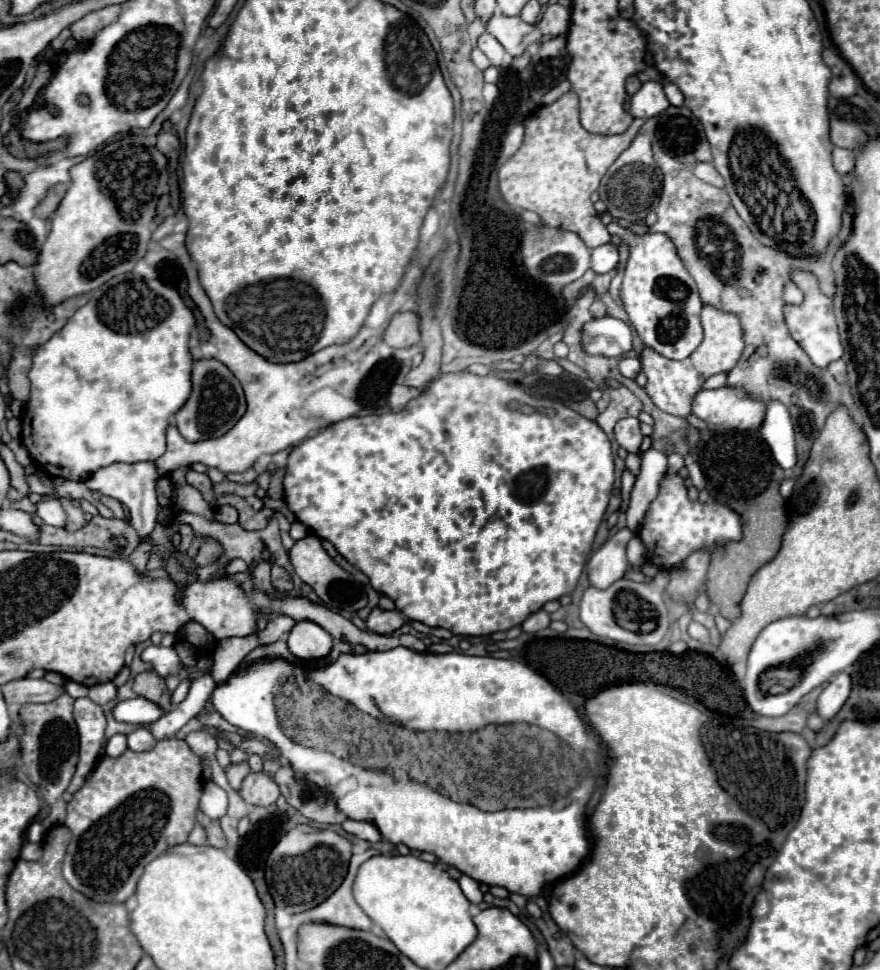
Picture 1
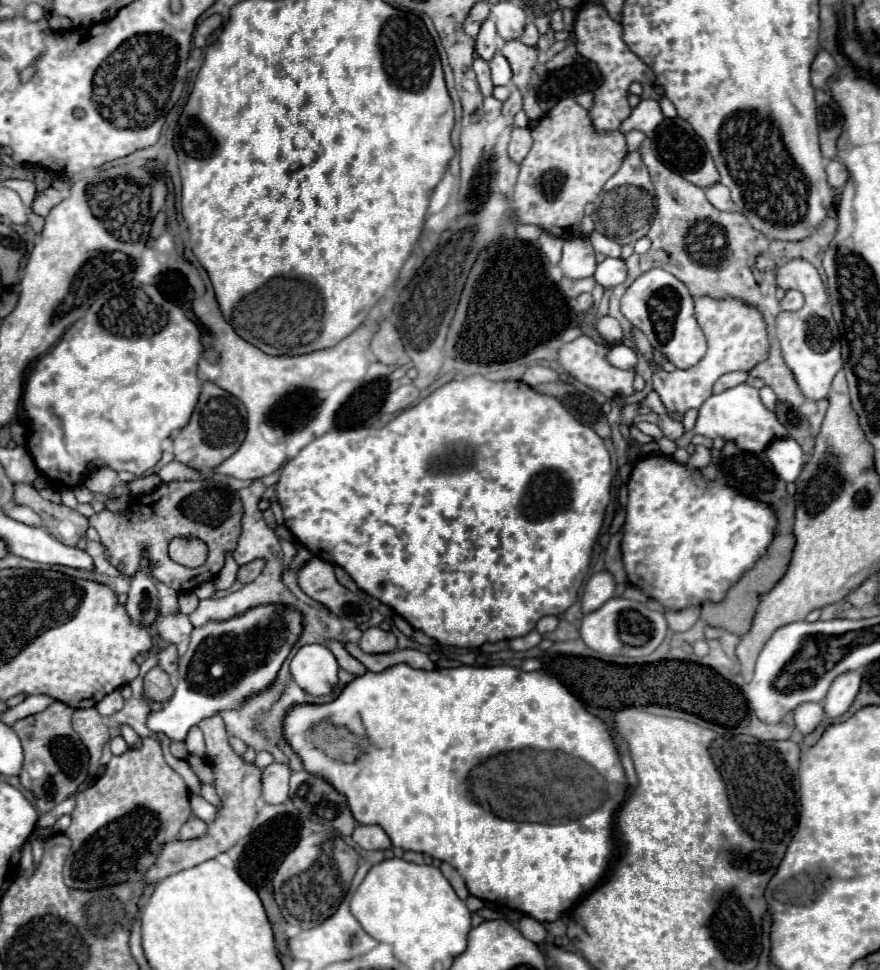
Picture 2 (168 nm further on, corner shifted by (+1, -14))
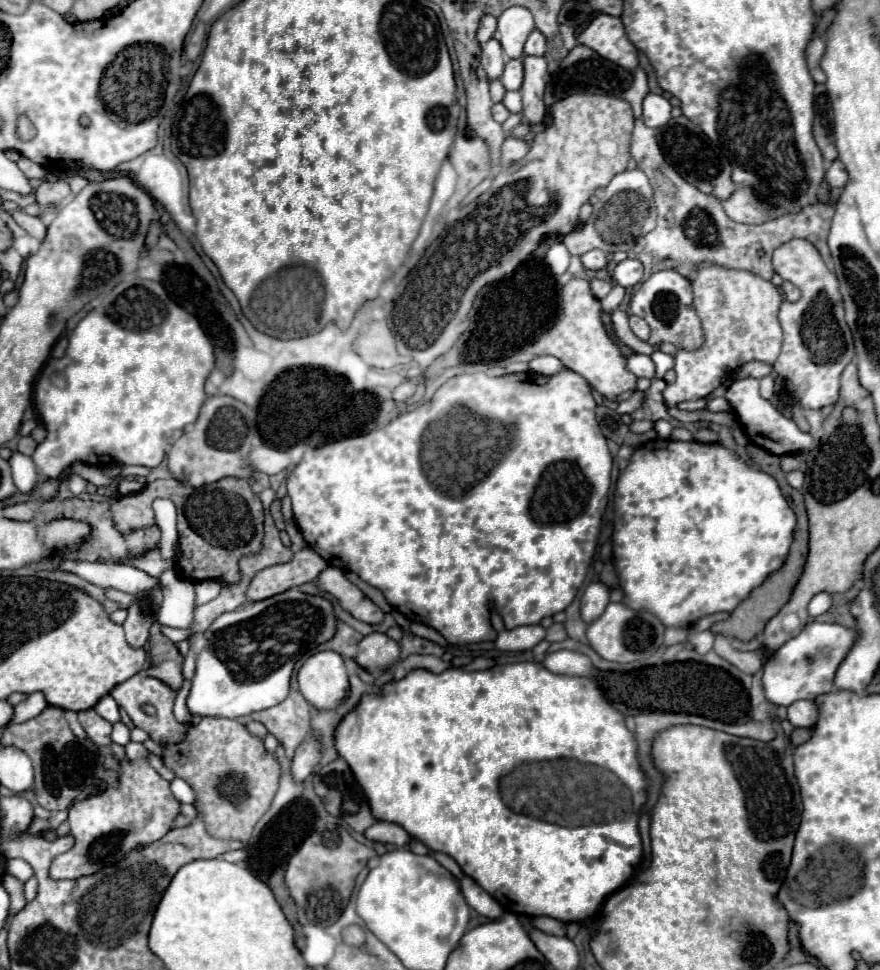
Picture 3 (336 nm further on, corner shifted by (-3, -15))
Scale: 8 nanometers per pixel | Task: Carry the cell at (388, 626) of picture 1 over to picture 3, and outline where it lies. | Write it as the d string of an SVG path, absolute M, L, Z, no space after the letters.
M371 632L359 642L359 652L355 660L365 670L385 670L399 660L399 644L387 634Z

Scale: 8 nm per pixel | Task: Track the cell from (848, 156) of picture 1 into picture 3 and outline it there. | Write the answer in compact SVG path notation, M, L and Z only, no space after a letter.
M835 160L831 164L831 168L825 174L825 180L829 182L831 188L841 188L847 184L847 172L845 172L845 166L841 164L841 160Z

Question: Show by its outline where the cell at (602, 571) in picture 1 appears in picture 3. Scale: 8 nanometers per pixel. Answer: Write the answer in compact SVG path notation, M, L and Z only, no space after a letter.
M603 582L589 584L581 596L581 618L589 624L589 620L601 616L607 604L609 604L609 588Z

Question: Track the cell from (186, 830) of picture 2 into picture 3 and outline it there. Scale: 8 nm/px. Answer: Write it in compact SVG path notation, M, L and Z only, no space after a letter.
M183 804L181 812L179 812L177 820L175 820L175 826L179 826L179 828L181 826L189 826L195 818L197 818L197 808L191 806L191 804Z

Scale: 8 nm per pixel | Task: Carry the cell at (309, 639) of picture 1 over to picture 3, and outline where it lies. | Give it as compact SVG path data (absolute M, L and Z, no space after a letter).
M331 650L309 656L297 674L299 690L315 708L335 708L349 690L345 660Z

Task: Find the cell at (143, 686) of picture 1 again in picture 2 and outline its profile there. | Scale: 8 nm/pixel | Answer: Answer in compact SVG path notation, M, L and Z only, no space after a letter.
M153 667L145 675L145 697L149 701L167 701L173 695L173 685L169 675L161 667Z

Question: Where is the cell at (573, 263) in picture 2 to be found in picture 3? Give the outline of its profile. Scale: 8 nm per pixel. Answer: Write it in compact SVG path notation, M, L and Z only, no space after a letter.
M589 250L581 256L581 264L585 270L601 270L607 266L607 258L603 250Z

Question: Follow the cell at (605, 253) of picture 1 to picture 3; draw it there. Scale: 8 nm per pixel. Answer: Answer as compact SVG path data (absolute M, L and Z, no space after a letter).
M625 258L613 268L613 280L623 288L631 288L641 280L641 276L643 276L643 264L635 258Z

